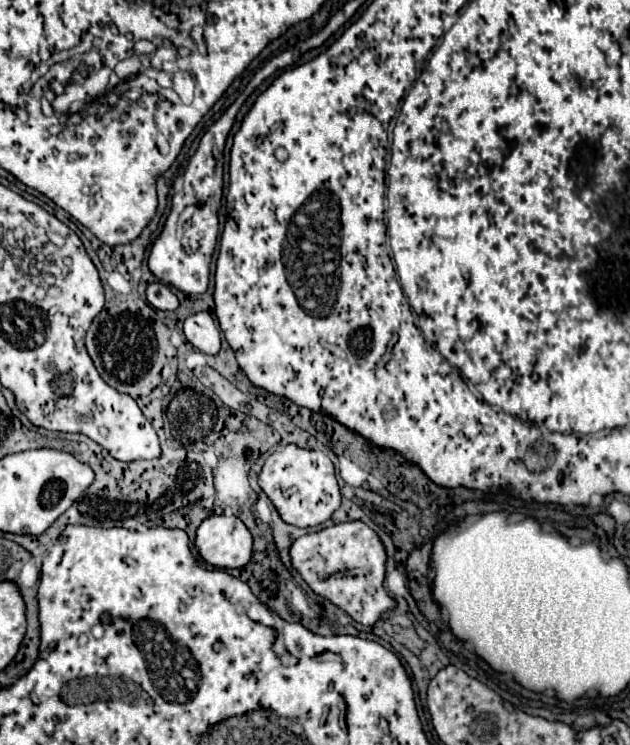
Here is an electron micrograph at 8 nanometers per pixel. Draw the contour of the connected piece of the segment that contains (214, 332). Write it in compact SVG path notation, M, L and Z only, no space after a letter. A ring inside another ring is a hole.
M210 313L192 315L183 324L185 338L205 354L217 354L221 348L221 332L213 324Z

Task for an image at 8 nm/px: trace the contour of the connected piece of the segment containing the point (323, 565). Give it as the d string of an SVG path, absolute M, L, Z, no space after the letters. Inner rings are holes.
M341 522L331 528L305 534L291 544L289 556L291 566L315 594L327 598L363 626L373 626L395 606L395 600L391 600L383 588L385 548L379 536L363 522Z

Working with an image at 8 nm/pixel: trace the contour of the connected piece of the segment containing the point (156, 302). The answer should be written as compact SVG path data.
M153 282L147 286L147 300L157 310L175 310L179 306L177 296L171 292L169 286L161 282Z

